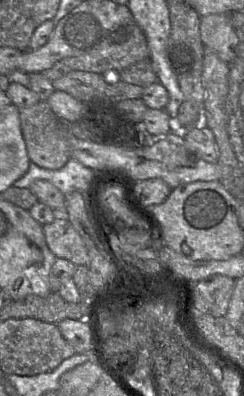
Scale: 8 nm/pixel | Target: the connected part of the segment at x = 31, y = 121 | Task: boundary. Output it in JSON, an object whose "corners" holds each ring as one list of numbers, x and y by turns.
{"corners":[[40,100,38,103,19,109,21,131,26,144,27,153,31,162,35,163,39,167,58,170,61,169,69,160,72,144,72,132,70,130,70,124,66,119,61,119,50,107,47,100]]}

